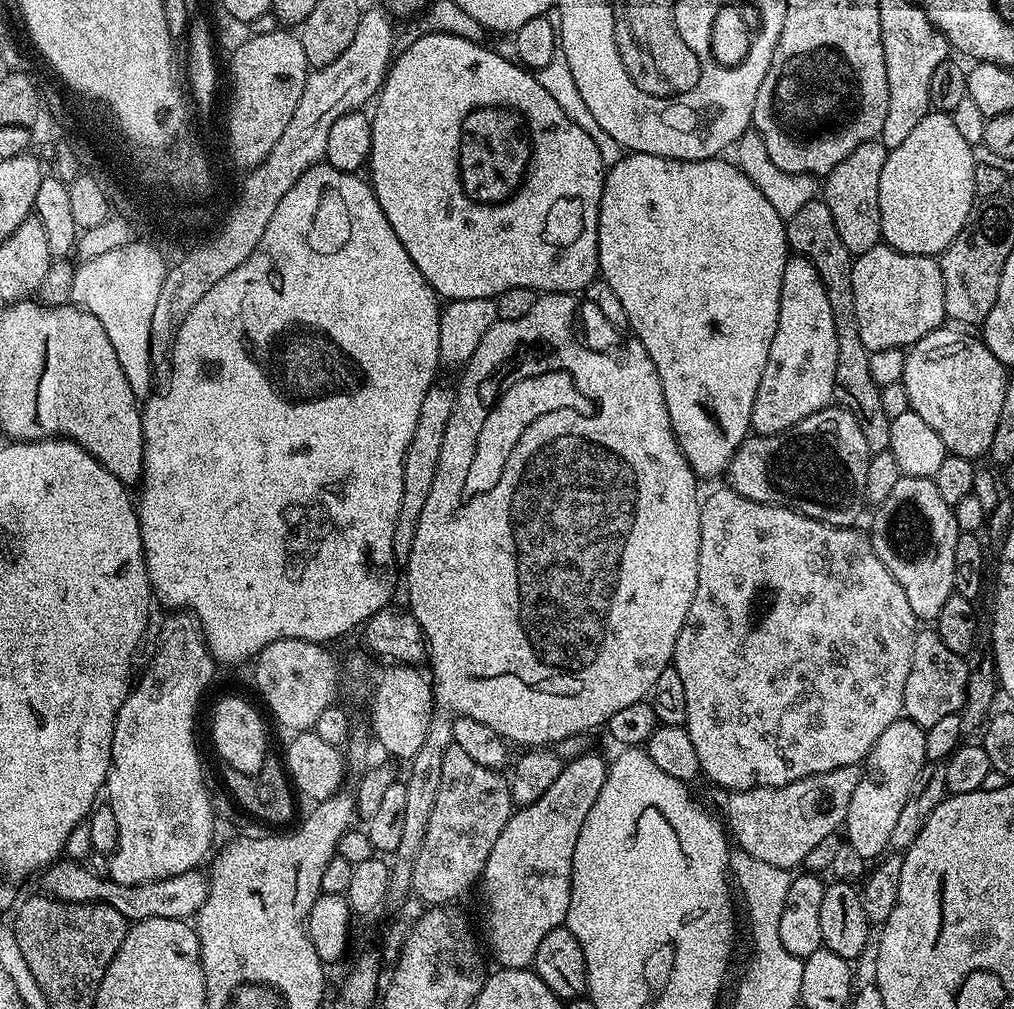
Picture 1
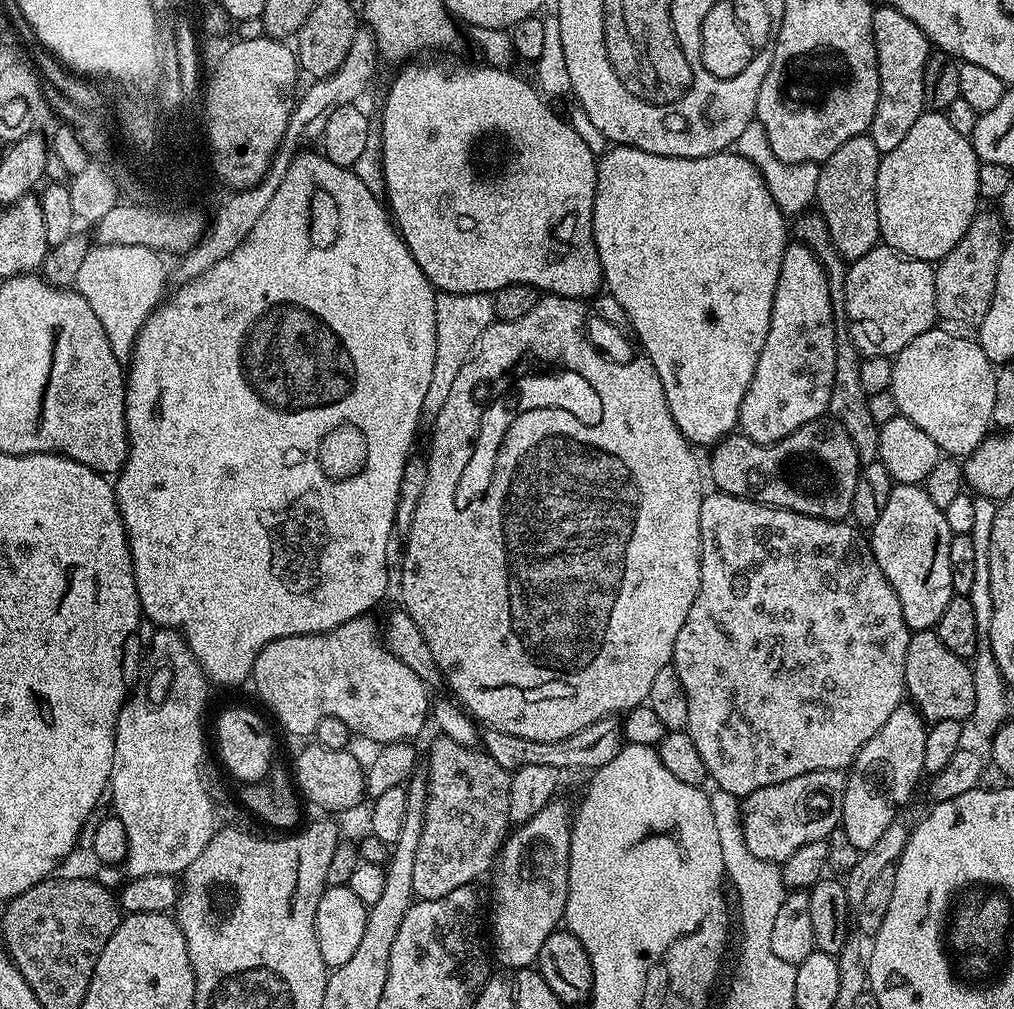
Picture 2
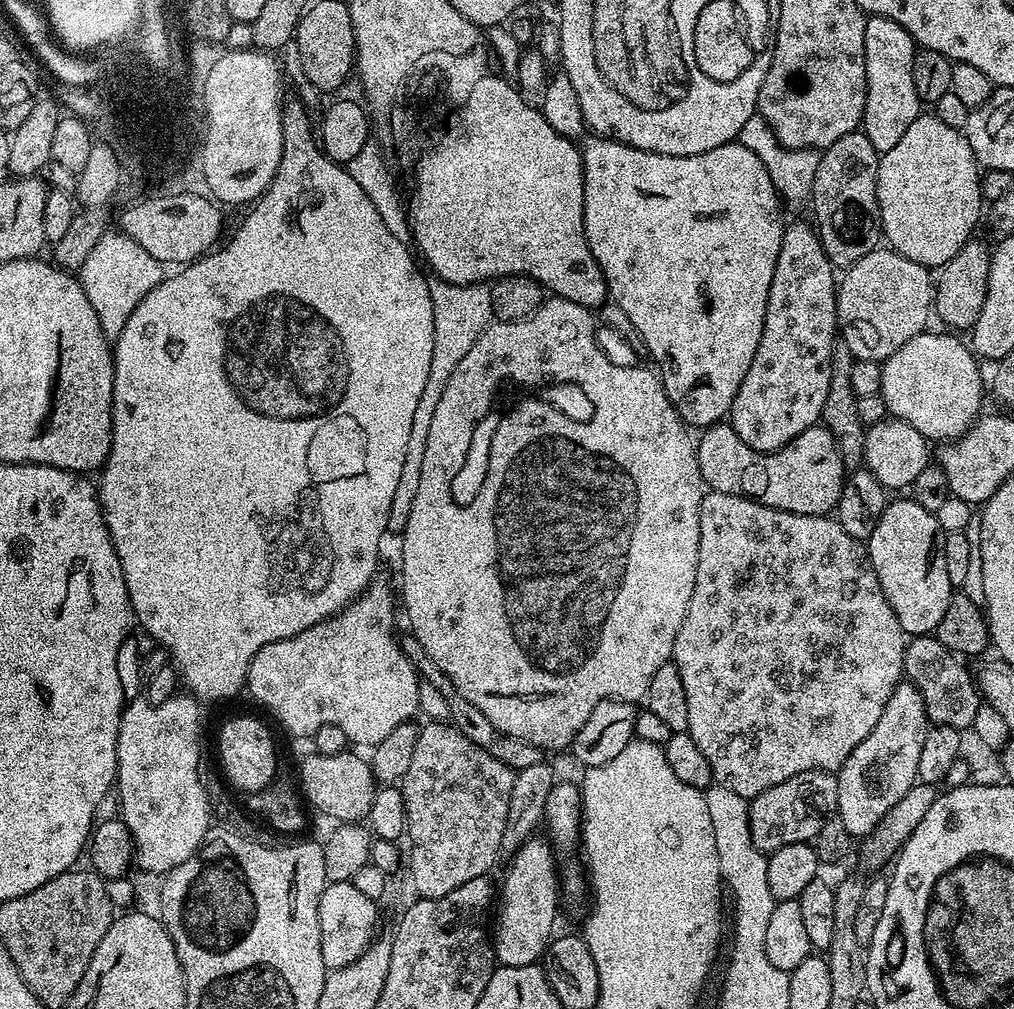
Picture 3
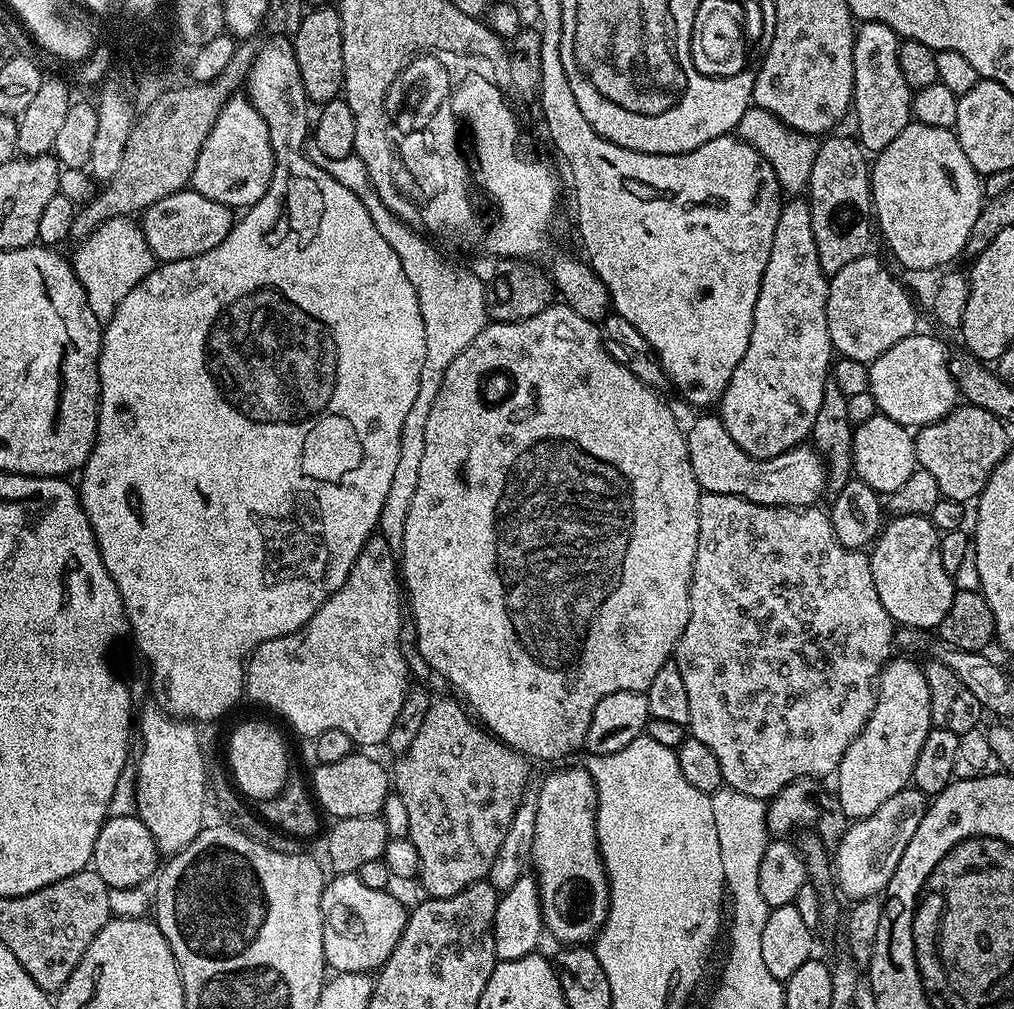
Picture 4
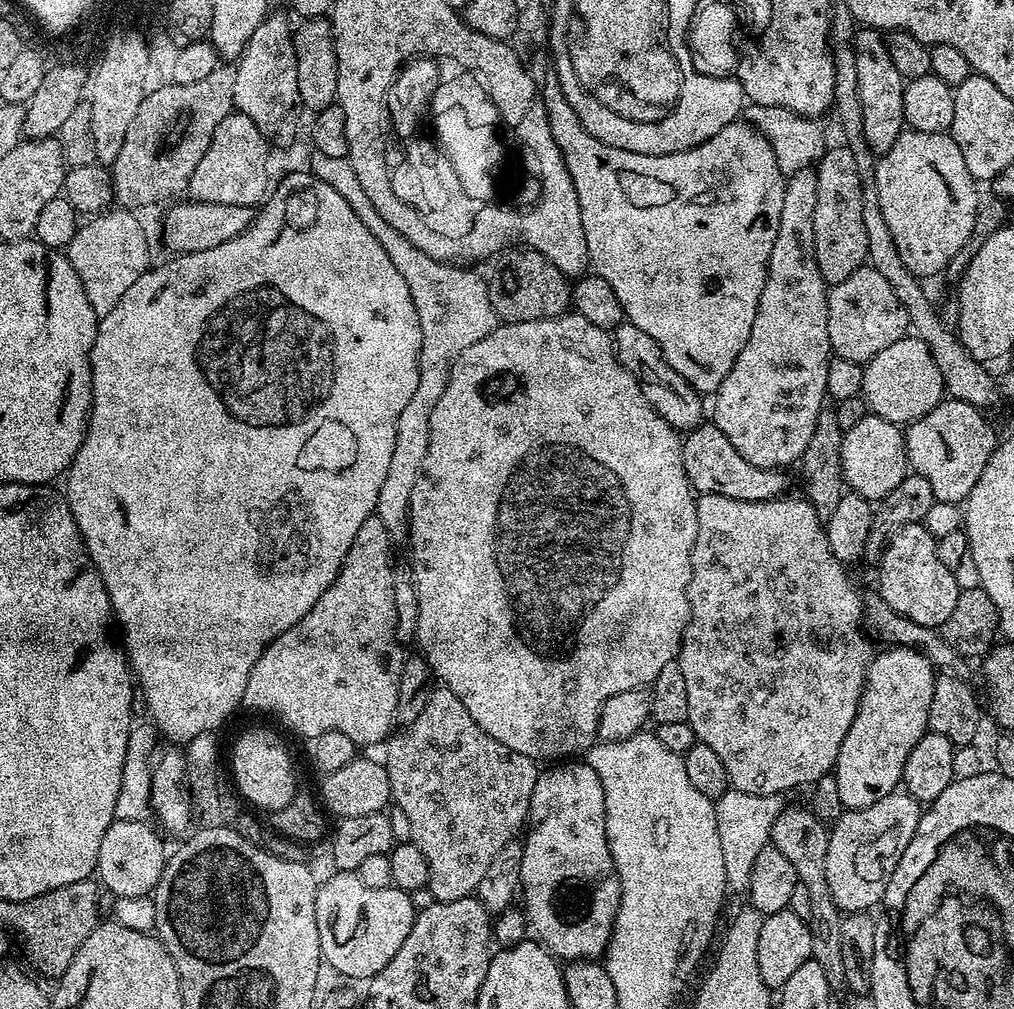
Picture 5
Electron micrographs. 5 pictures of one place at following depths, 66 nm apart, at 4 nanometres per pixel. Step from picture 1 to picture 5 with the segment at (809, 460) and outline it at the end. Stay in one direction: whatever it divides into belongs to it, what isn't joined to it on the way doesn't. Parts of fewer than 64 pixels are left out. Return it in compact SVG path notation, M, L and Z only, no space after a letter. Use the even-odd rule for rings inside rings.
M701 422L691 429L681 441L683 446L682 460L686 469L687 480L693 489L704 494L722 494L726 498L758 502L759 500L775 500L783 497L788 488L788 472L779 468L759 468L746 462L738 450L718 426L711 422Z

